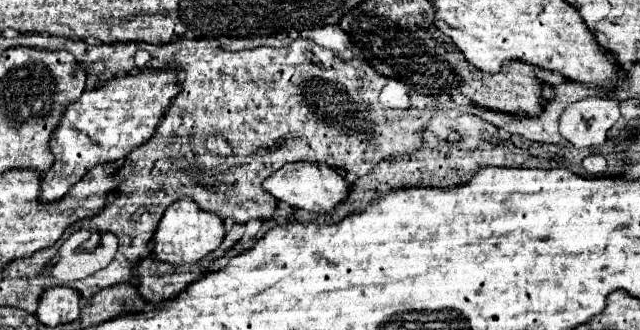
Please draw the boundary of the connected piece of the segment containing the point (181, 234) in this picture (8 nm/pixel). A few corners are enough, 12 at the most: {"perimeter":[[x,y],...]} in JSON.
{"perimeter":[[191,197],[167,207],[153,257],[197,263],[225,237]]}

